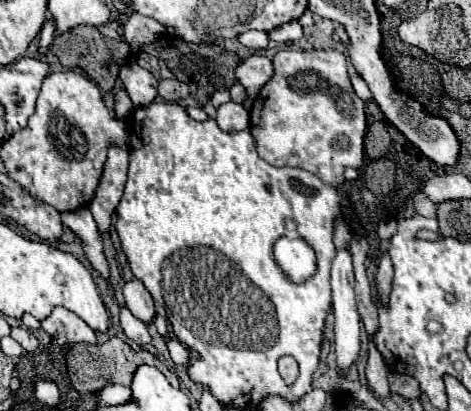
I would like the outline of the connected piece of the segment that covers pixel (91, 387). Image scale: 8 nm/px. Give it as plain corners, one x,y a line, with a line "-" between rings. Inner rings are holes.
111,337
107,343
103,345
89,345
89,343
77,343
69,349
67,353
67,373
71,379
71,385
75,387
75,391
79,395
91,395
91,393
99,393
101,389
105,389
107,385
113,383
129,383
133,381
133,373
137,371
139,365
153,365
157,369
161,369
161,373
169,379
169,383
173,387
179,387
179,379
173,371
169,371
153,353
147,353
143,349
133,349
129,343
125,343
119,337

